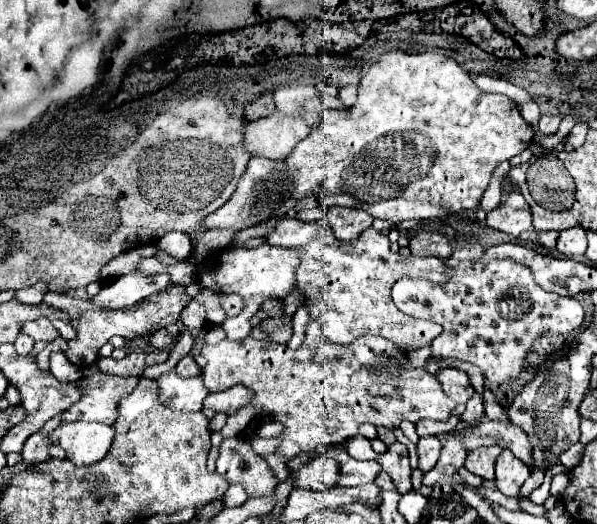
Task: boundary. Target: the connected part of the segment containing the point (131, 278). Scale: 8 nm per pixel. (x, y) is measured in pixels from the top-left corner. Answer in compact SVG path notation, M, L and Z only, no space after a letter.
M133 272L117 278L113 284L103 286L101 292L91 298L91 302L101 310L121 310L145 300L151 294L161 292L169 282L169 274Z

